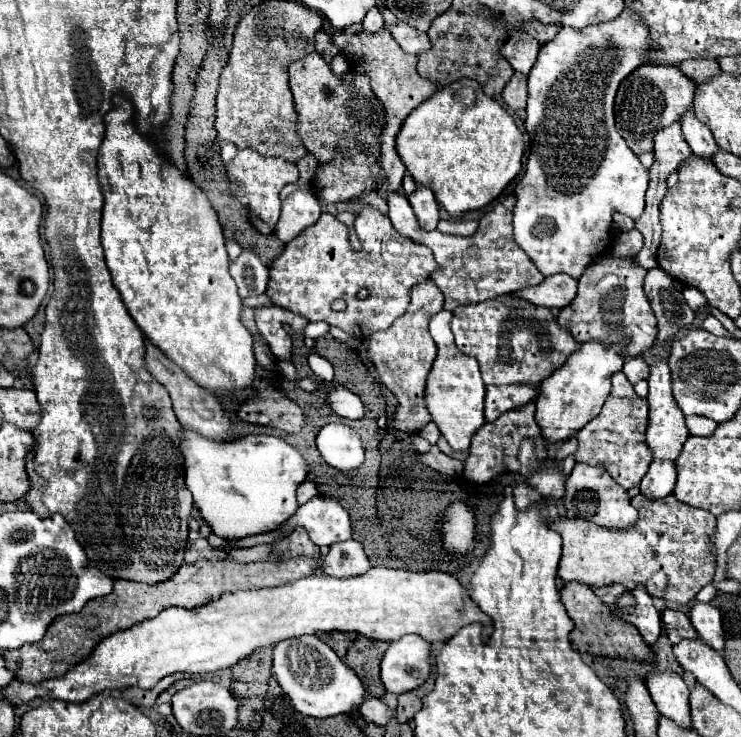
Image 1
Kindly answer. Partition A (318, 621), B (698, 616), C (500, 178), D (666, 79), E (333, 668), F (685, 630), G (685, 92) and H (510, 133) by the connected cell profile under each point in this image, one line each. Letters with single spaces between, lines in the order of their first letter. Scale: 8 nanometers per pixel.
A
B
C H
D G
E
F

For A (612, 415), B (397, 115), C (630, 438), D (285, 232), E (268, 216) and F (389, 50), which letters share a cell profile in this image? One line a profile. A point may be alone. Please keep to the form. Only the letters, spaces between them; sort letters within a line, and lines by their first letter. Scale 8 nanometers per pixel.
A C
B F
D
E

